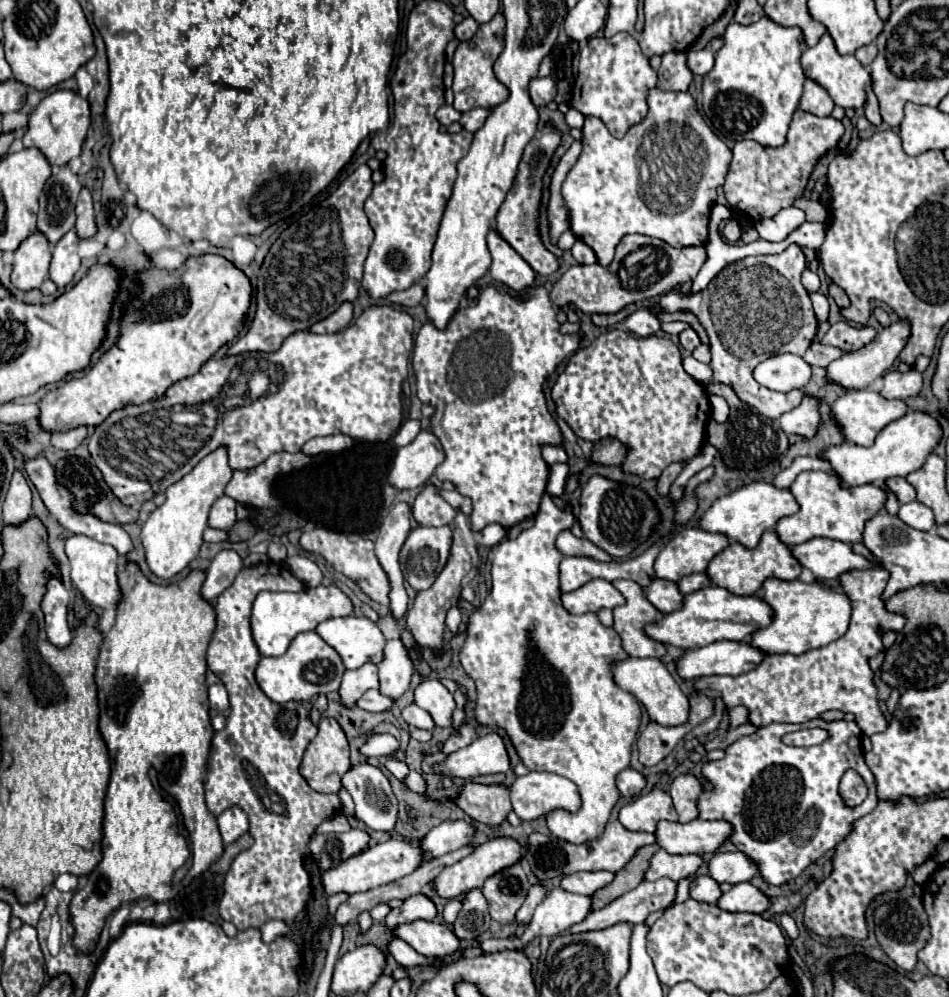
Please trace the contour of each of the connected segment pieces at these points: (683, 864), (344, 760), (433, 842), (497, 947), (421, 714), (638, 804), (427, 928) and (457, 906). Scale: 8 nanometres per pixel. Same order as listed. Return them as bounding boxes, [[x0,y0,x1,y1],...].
[[644,849,702,881],[300,717,350,793],[422,819,476,861],[482,887,590,953],[402,705,434,729],[618,789,676,833],[394,921,460,957],[444,899,462,925]]

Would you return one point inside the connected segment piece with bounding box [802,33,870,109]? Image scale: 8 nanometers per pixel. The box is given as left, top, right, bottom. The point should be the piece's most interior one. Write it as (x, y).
(843, 76)

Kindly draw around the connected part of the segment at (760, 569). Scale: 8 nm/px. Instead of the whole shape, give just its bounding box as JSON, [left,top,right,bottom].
[706,531,802,595]

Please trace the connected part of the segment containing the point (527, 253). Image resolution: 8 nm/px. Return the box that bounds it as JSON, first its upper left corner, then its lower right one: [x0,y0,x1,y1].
[496,131,560,277]

